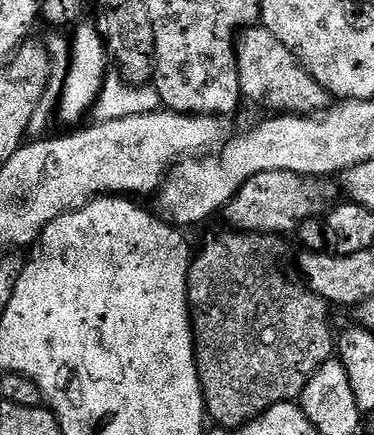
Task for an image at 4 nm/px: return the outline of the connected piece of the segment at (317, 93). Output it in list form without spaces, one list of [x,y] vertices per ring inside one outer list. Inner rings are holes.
[[[263,24],[249,26],[237,37],[236,59],[238,60],[240,91],[247,101],[249,98],[252,102],[261,102],[266,109],[272,110],[268,112],[279,112],[284,116],[315,116],[329,109],[328,91],[322,88],[322,84],[318,84],[318,80],[310,76],[310,72],[306,72],[306,68],[294,56],[294,52],[290,52],[290,48],[286,48],[286,44],[282,44],[282,40],[278,40],[278,36],[274,36],[274,32],[270,32]]]

